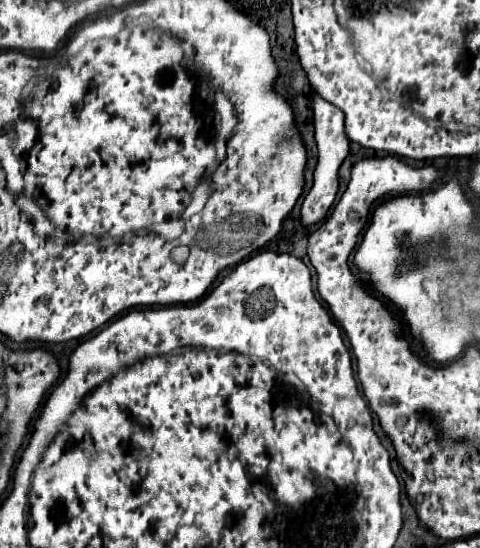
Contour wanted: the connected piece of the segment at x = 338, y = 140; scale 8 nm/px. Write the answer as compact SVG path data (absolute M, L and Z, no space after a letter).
M313 94L311 104L313 104L313 126L315 126L315 142L317 142L317 148L319 148L319 158L317 158L317 168L315 168L315 174L313 174L315 176L313 188L305 196L305 202L303 202L303 208L301 208L301 222L305 226L325 220L329 208L335 202L337 190L339 190L339 174L337 174L339 166L349 154L349 138L345 134L343 112L339 108L335 108L333 104L329 104L327 100L323 100L321 96L317 96L317 94Z

